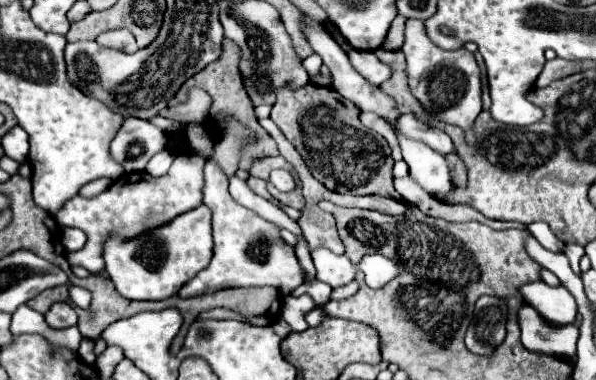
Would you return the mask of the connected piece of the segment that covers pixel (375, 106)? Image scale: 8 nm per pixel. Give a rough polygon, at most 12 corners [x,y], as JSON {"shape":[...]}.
{"shape":[[303,17],[313,51],[333,89],[395,129],[397,101],[353,69],[347,53],[317,21]]}

